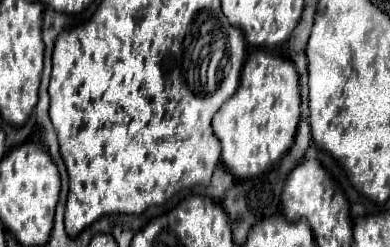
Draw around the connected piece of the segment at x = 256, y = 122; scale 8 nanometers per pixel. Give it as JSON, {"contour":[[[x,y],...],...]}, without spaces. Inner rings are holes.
{"contour":[[[255,50],[247,56],[237,92],[213,116],[213,132],[223,146],[223,164],[235,178],[253,178],[279,162],[291,148],[299,124],[299,74],[291,60]]]}

